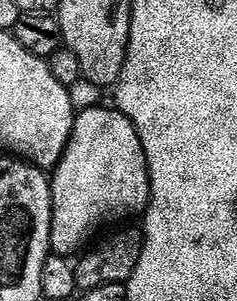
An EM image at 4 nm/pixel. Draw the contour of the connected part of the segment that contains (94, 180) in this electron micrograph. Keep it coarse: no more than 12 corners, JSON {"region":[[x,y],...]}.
{"region":[[81,109],[52,170],[50,250],[141,217],[150,172],[134,123]]}

